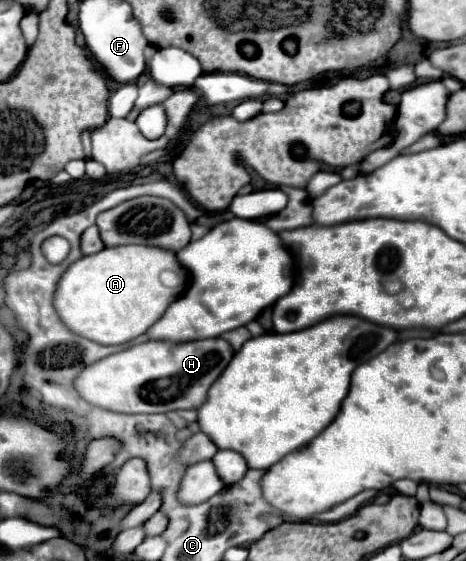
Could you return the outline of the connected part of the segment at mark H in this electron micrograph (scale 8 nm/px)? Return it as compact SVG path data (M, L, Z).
M222 338L192 342L150 340L88 366L88 370L76 378L76 390L80 390L86 402L124 414L160 414L200 408L208 398L212 382L222 374L232 356L232 346Z

